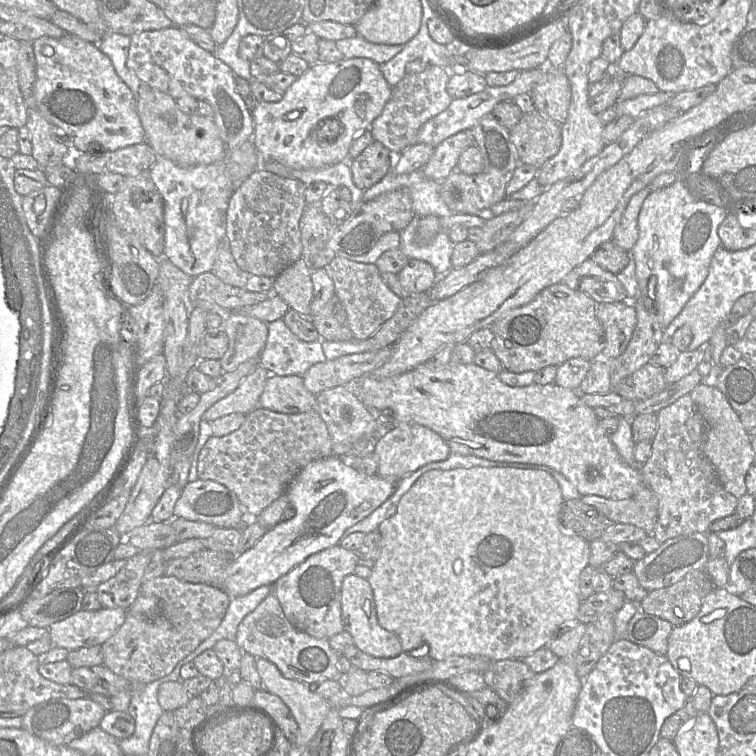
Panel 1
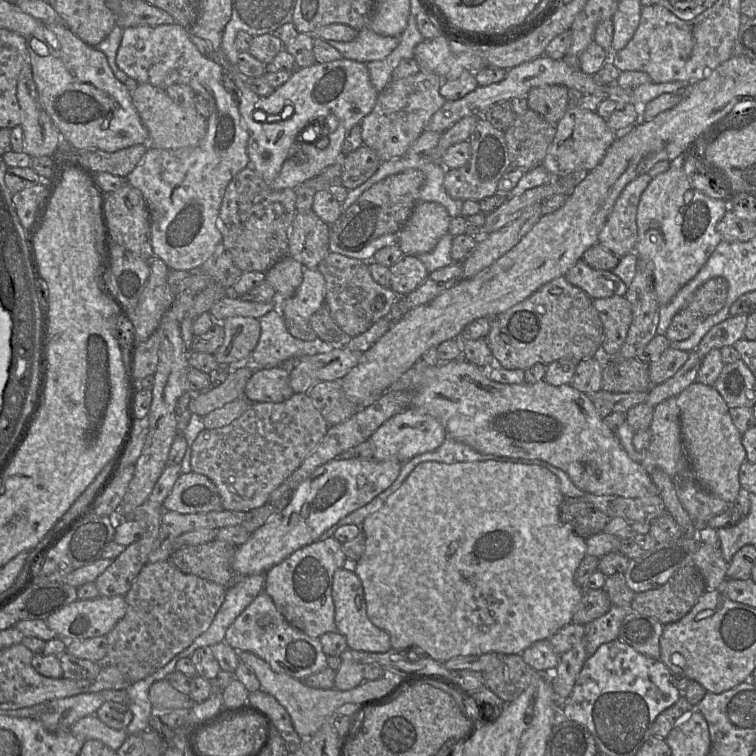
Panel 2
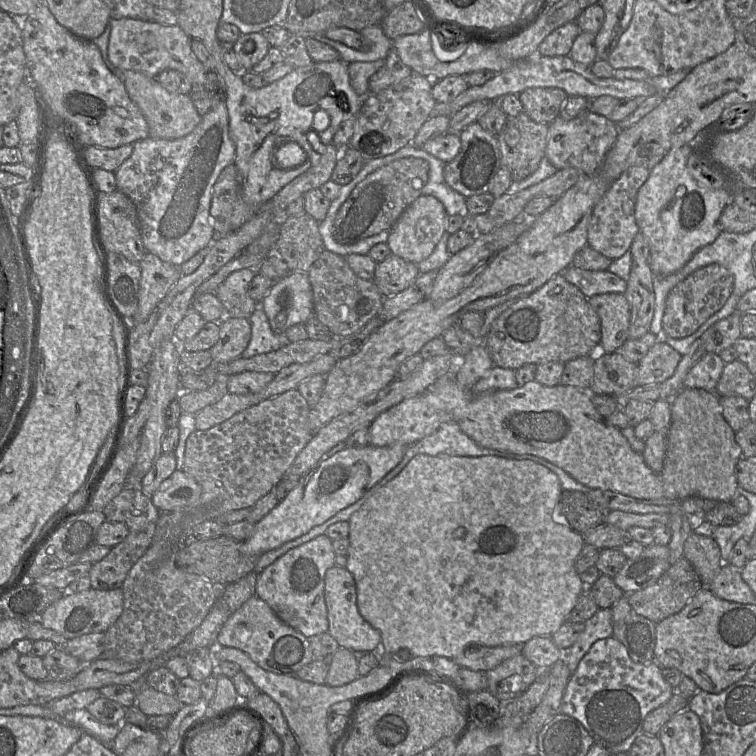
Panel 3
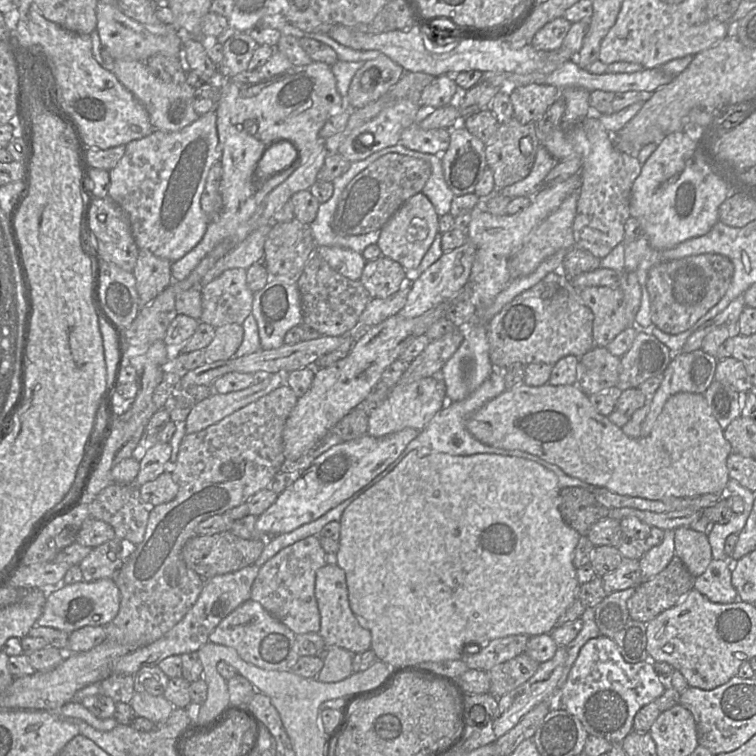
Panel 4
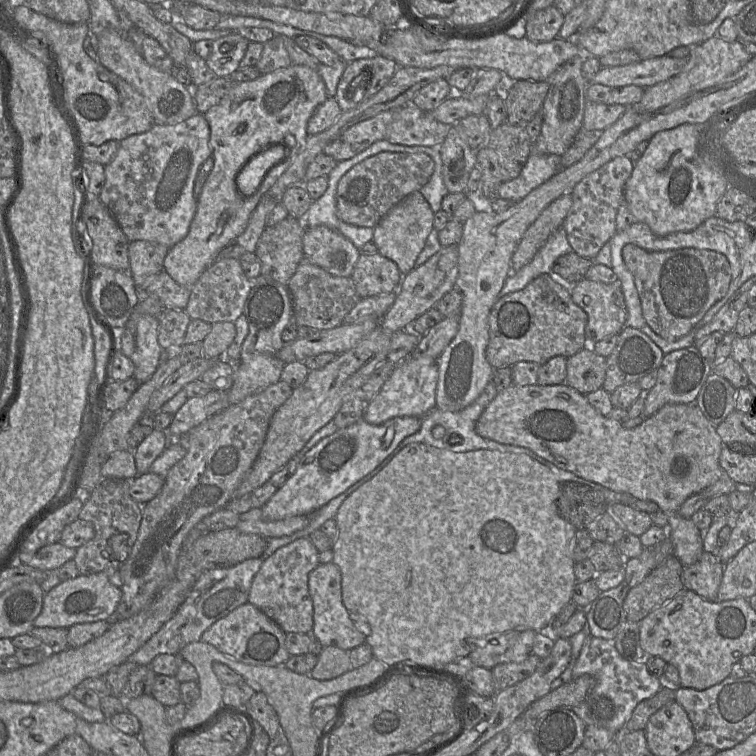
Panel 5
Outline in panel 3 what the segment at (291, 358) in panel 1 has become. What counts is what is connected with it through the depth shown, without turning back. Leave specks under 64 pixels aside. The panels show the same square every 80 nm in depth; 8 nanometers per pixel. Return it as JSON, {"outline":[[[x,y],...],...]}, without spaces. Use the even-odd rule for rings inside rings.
{"outline":[[[257,303],[257,308],[249,317],[251,325],[251,338],[242,357],[250,358],[278,350],[292,343],[284,333],[275,333],[262,308]]]}

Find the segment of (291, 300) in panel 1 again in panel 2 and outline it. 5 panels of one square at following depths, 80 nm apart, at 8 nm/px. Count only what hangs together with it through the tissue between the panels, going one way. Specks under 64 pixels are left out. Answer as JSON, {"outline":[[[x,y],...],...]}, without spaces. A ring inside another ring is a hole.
{"outline":[[[286,256],[265,273],[266,281],[273,287],[279,299],[292,296],[303,280],[303,265]]]}

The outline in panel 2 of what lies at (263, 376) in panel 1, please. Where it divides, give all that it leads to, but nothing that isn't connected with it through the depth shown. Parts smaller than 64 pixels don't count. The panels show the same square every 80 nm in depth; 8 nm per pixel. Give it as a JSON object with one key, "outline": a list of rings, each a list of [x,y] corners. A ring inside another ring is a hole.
{"outline":[[[240,367],[228,372],[218,385],[212,386],[206,391],[191,393],[188,410],[192,414],[204,417],[229,402],[245,397],[246,383],[255,370],[257,370],[255,367]]]}

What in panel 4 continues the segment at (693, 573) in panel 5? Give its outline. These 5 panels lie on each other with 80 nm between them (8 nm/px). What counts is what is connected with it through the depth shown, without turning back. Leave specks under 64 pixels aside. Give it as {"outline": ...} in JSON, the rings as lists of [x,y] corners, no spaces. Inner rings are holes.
{"outline":[[[712,559],[703,574],[695,578],[694,589],[712,602],[732,603],[741,601],[731,583],[729,560]]]}

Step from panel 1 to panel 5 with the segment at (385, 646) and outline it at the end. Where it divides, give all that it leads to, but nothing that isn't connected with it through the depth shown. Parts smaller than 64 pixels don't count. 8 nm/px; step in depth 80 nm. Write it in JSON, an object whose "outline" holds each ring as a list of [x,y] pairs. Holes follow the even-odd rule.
{"outline":[[[333,563],[319,564],[308,577],[308,589],[313,603],[312,635],[323,647],[335,646],[351,650],[366,643],[366,635],[359,631],[342,601],[341,572]]]}

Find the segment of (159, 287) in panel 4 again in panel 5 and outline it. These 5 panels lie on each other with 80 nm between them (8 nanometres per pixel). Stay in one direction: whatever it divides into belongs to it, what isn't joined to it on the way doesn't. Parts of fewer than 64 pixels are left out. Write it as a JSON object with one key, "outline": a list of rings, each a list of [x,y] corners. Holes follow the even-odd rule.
{"outline":[[[145,240],[129,242],[129,272],[137,289],[145,278],[163,270],[163,263],[168,249],[164,245]]]}

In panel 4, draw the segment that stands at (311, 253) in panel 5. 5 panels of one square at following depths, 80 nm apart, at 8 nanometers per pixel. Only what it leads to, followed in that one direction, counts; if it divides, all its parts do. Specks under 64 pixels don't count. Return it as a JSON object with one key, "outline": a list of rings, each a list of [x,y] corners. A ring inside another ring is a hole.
{"outline":[[[317,246],[316,254],[341,275],[359,280],[367,260],[362,253],[336,246]]]}

